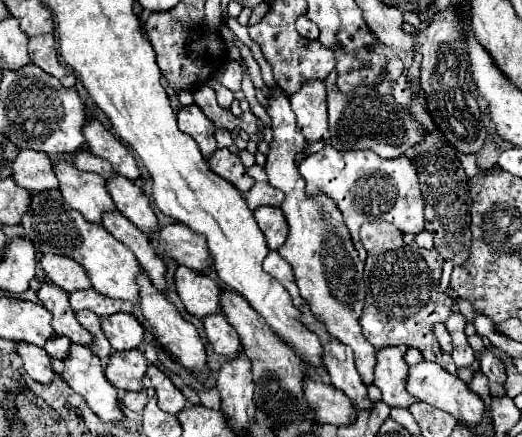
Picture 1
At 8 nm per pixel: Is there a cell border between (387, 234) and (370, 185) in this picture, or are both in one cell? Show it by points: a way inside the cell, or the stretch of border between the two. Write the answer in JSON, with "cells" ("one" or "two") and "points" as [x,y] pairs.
{"cells":"two","points":[[364,262],[368,253],[360,240],[360,228],[366,222],[380,220],[389,222],[395,224],[395,227],[404,234]]}

